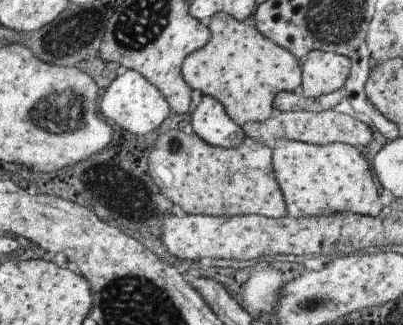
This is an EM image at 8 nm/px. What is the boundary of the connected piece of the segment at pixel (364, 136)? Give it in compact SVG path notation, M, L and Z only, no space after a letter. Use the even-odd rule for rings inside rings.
M276 110L264 122L252 122L245 124L245 133L247 137L253 137L258 142L265 142L270 139L302 141L308 144L324 146L333 142L341 142L342 144L367 145L372 138L373 129L369 128L365 123L350 117L347 114L335 112L334 110L321 110L318 112L309 112L307 110L297 110L282 112Z

